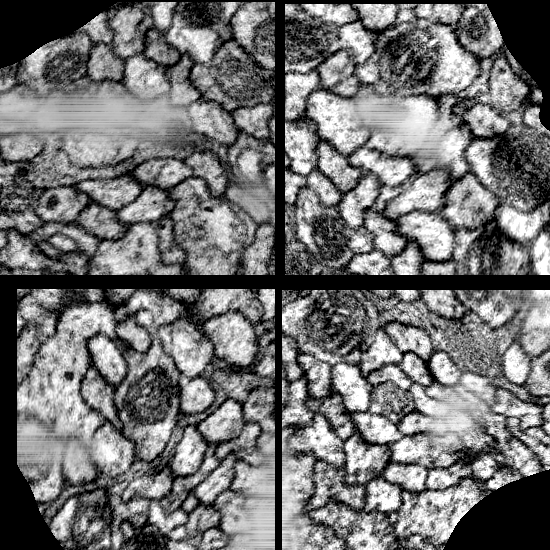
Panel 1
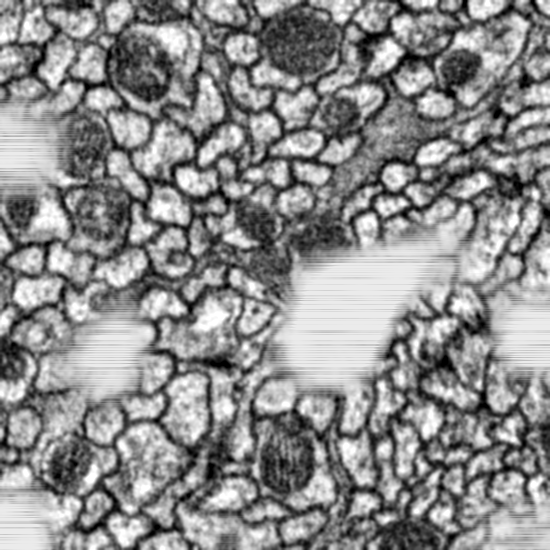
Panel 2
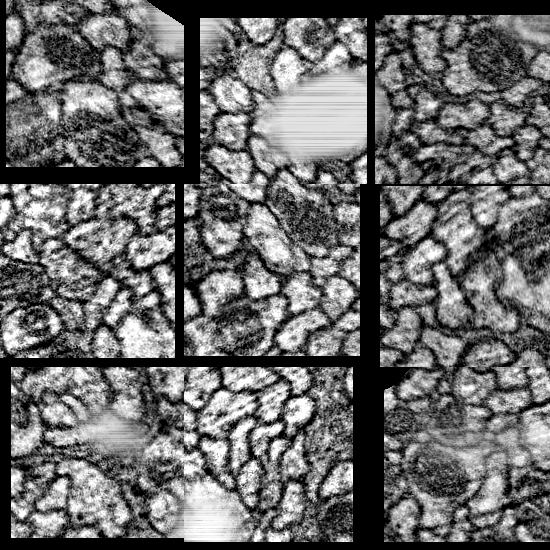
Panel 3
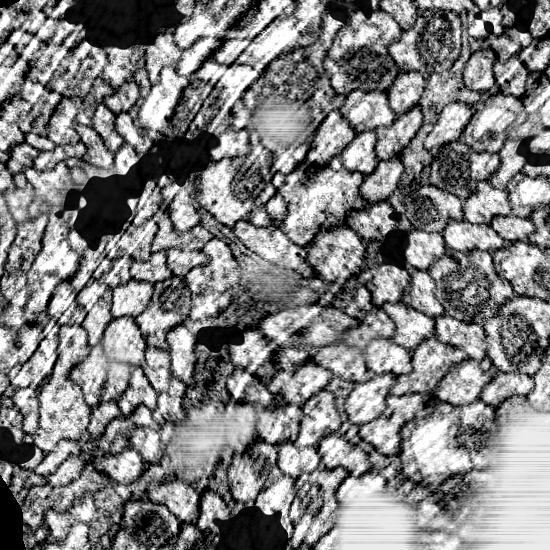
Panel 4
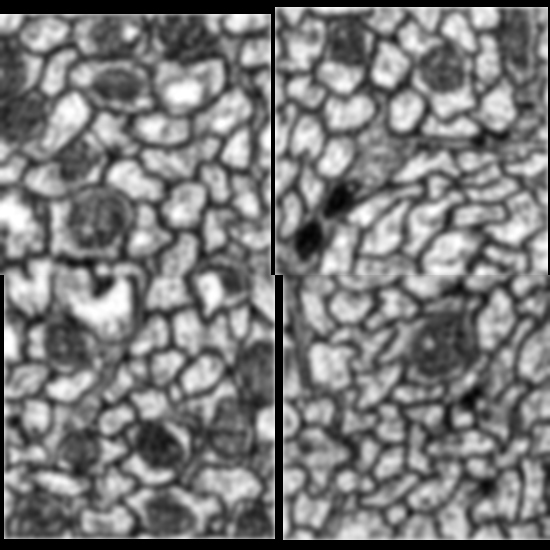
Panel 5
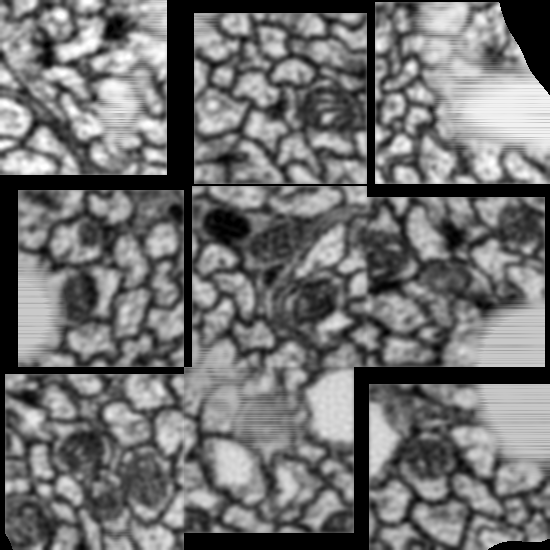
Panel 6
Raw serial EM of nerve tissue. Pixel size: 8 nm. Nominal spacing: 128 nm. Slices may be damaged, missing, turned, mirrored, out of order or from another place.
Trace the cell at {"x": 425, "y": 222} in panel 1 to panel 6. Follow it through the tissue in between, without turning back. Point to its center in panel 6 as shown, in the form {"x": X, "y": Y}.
{"x": 167, "y": 292}

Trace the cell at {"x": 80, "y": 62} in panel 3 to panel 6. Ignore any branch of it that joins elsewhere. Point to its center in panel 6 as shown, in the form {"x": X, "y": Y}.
{"x": 294, "y": 487}

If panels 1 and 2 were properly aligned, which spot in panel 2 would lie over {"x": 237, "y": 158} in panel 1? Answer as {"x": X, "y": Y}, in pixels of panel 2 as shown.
{"x": 159, "y": 267}

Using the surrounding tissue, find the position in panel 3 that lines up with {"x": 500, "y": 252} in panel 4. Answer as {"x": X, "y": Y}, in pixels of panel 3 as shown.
{"x": 15, "y": 62}

